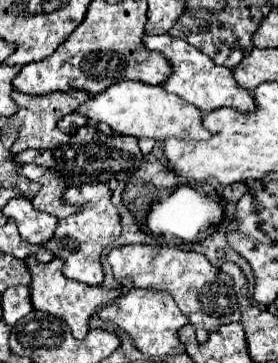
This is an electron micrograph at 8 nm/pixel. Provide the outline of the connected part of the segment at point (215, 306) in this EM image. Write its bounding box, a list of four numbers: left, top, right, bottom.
[108,245,240,343]

